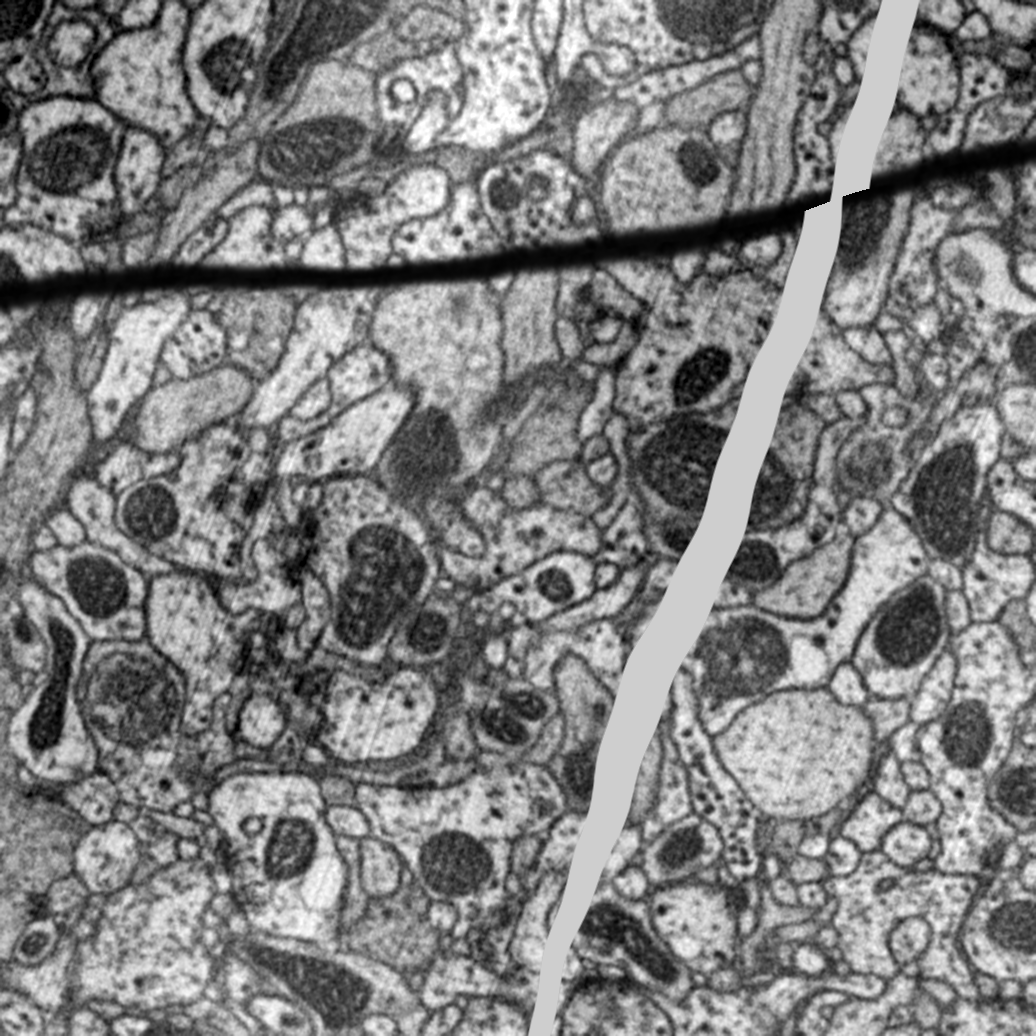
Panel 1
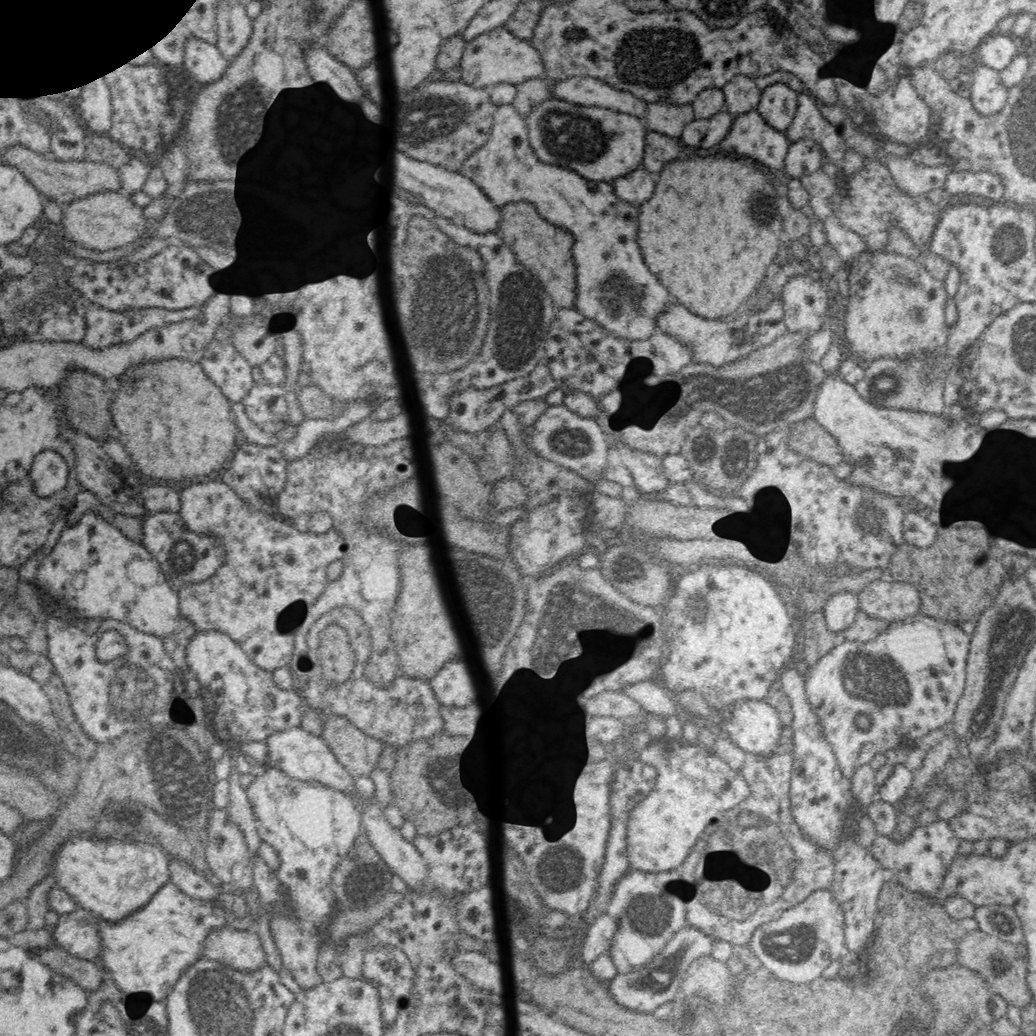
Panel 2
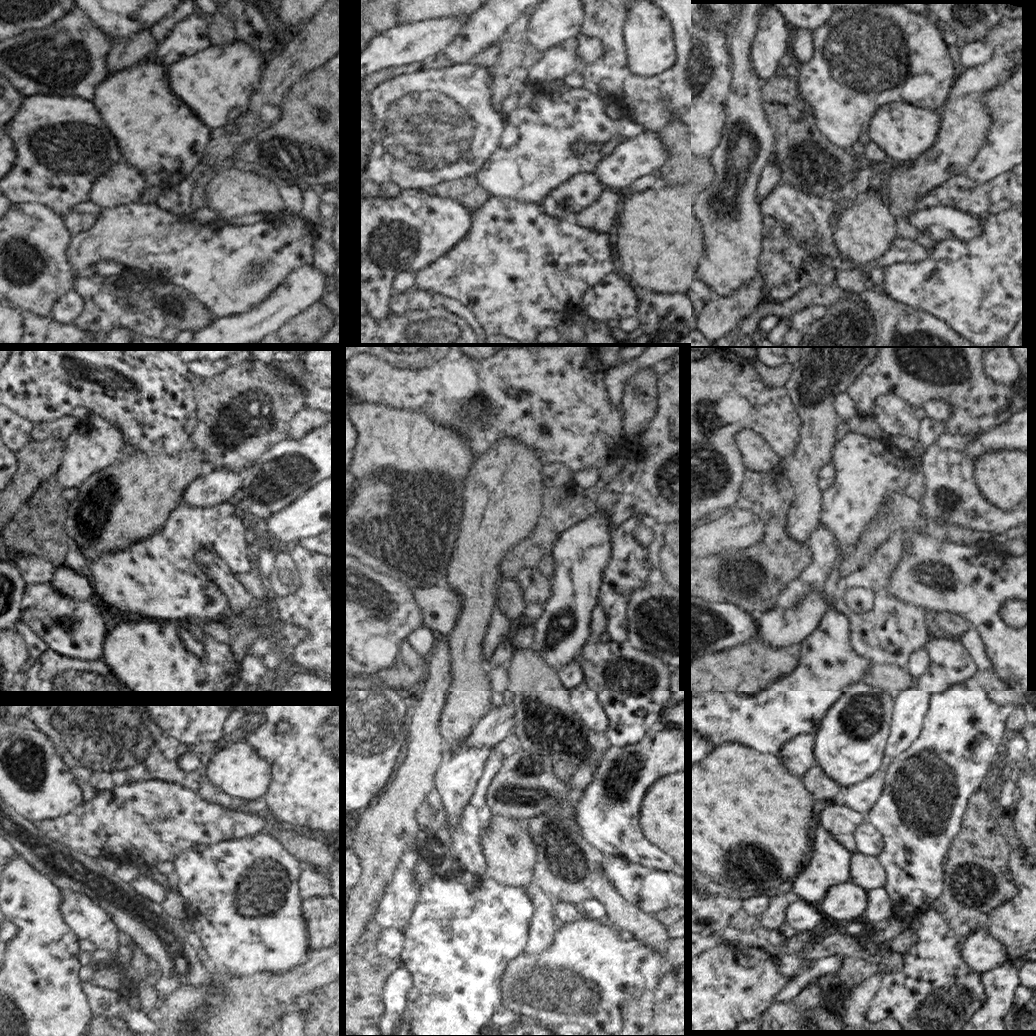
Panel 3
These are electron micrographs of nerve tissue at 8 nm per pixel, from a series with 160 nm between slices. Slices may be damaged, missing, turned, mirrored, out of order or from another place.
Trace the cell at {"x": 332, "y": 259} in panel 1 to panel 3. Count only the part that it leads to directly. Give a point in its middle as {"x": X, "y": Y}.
{"x": 306, "y": 287}

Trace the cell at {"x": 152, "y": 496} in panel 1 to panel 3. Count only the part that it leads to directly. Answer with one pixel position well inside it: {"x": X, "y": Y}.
{"x": 158, "y": 578}

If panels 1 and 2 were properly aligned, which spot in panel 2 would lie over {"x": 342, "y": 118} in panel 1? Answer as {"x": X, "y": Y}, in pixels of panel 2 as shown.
{"x": 140, "y": 740}

